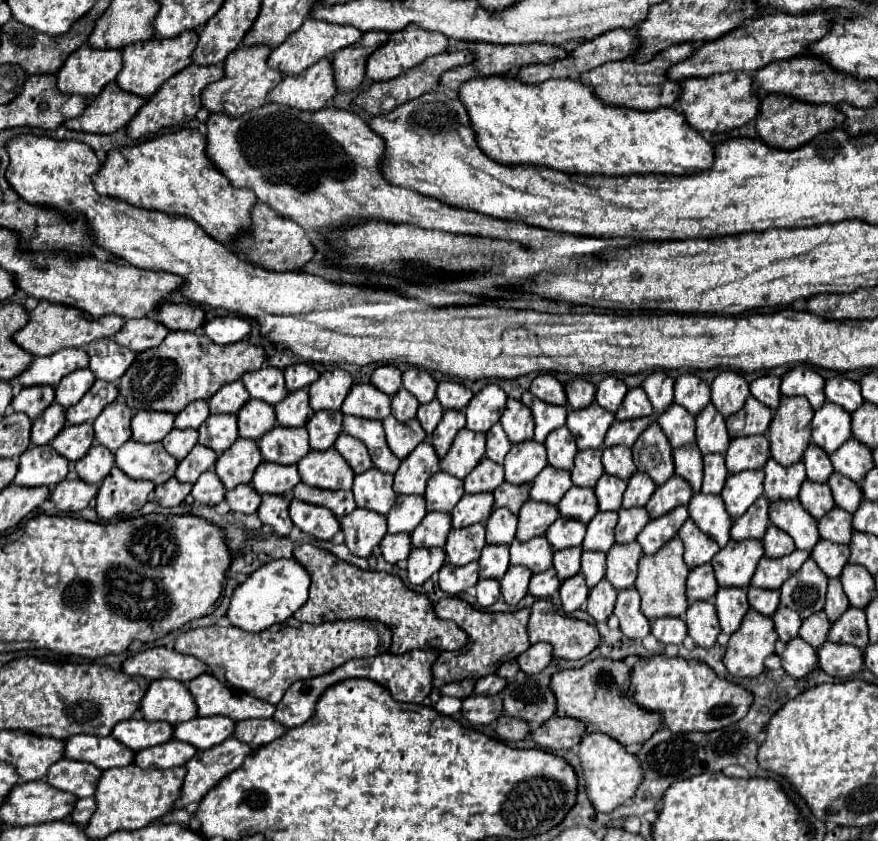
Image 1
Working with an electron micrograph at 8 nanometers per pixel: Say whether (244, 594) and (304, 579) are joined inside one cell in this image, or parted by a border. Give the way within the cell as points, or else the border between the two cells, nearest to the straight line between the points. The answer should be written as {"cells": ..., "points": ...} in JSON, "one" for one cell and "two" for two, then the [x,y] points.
{"cells":"one","points":[[277,586]]}

